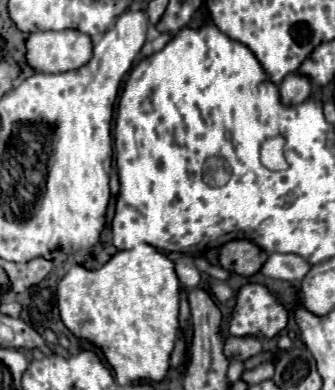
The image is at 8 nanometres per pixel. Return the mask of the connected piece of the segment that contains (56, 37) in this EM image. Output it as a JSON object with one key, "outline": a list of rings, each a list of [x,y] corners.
{"outline":[[[80,30],[34,32],[26,40],[26,58],[36,72],[68,72],[92,58],[92,40]]]}

